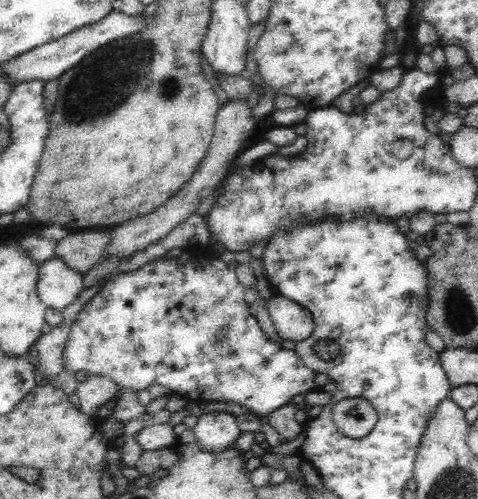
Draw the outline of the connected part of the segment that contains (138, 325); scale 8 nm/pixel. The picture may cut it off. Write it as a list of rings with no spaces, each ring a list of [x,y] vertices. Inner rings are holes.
[[[161,257],[130,272],[113,270],[100,283],[95,296],[77,314],[65,342],[63,368],[67,372],[103,375],[122,388],[137,392],[157,383],[197,403],[234,401],[250,409],[259,419],[269,446],[282,443],[282,436],[269,426],[266,417],[289,404],[295,395],[316,390],[317,374],[301,362],[295,350],[284,349],[281,343],[265,336],[244,301],[245,287],[228,263],[204,259],[197,265],[192,259],[182,262]]]

